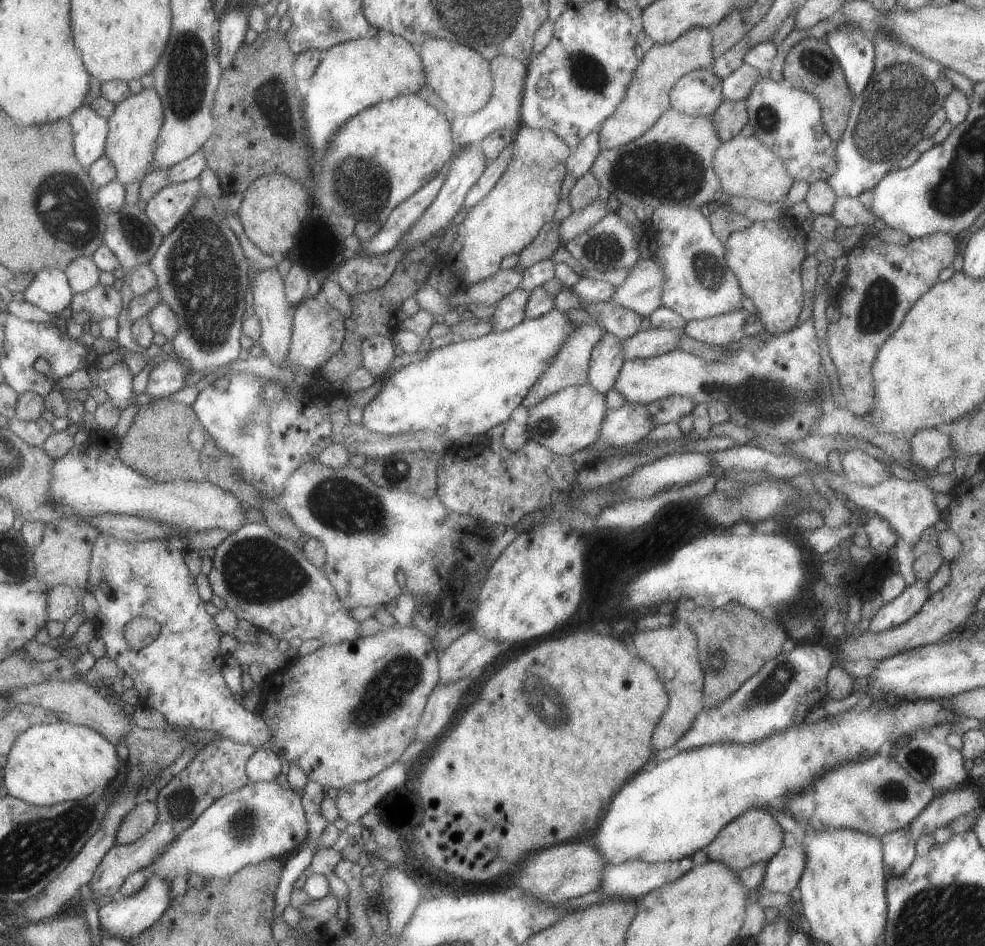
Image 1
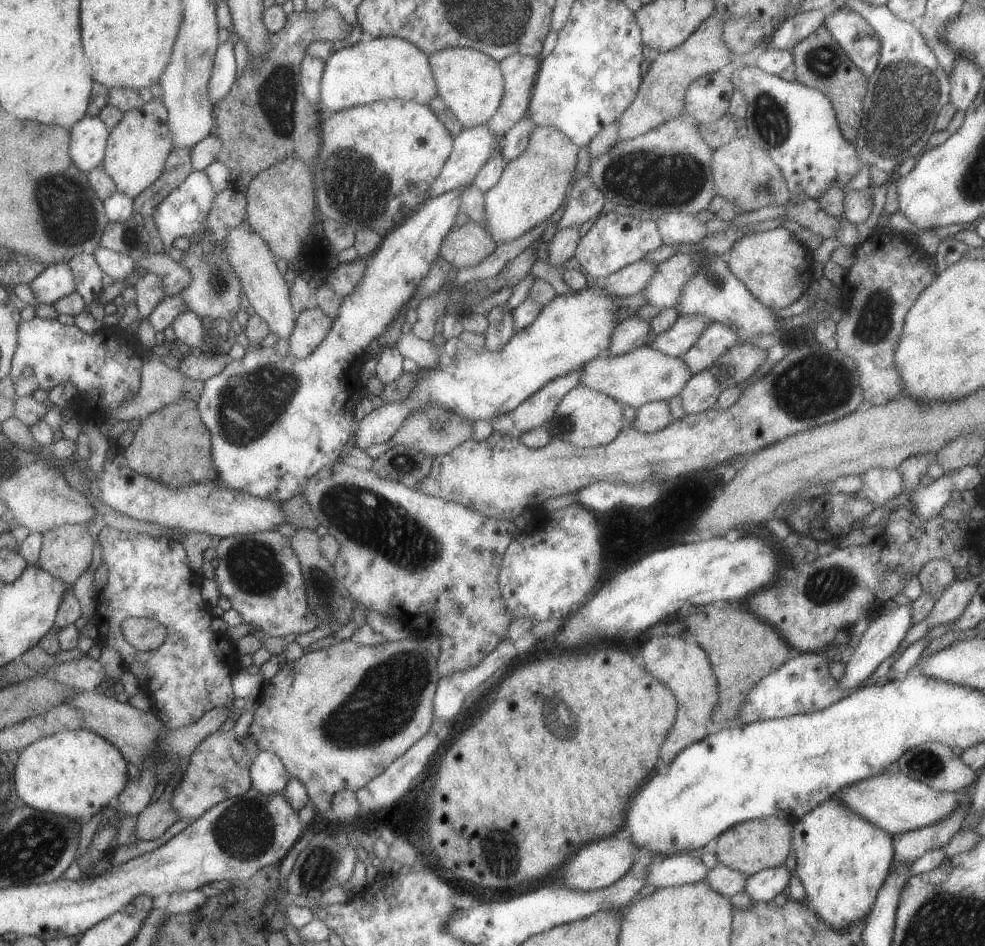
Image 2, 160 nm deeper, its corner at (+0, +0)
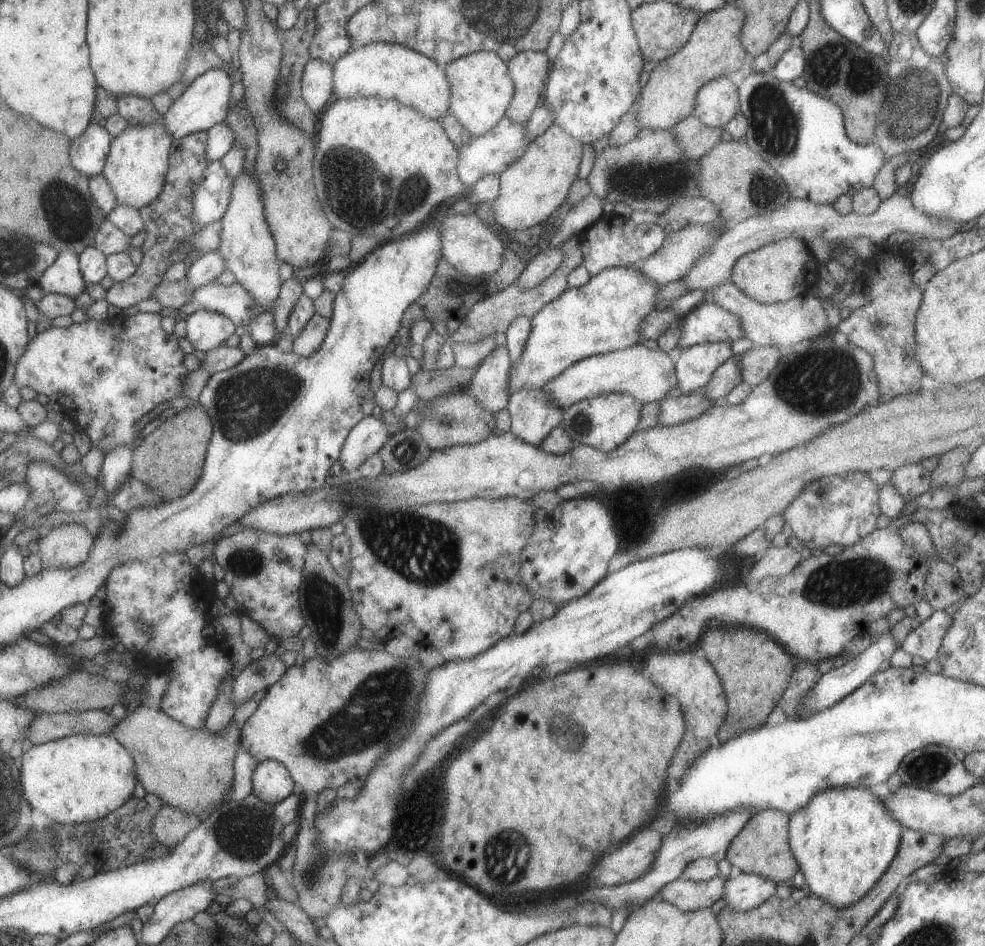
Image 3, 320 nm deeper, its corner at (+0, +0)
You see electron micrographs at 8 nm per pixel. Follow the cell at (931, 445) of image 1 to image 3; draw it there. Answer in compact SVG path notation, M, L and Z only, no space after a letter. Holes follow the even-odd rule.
M911 463L896 468L887 482L905 502L913 501L929 488L934 489L933 482L930 480L930 472L921 467L920 463Z

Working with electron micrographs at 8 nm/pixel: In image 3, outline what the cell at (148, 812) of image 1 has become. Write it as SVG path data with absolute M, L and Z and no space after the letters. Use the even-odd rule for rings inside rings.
M163 805L157 813L154 813L153 818L153 836L157 843L168 848L179 844L185 835L201 822L197 815L181 812L169 805Z

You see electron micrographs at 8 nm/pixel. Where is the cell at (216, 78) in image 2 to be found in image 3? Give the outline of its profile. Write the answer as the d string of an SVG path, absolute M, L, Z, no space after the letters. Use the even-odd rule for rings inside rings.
M209 69L196 76L162 116L162 125L173 139L197 132L206 131L214 124L220 123L230 109L230 92L232 83L221 69Z

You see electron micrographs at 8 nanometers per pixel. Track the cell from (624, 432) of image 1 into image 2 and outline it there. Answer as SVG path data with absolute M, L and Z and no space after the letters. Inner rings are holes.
M655 401L637 408L635 418L633 418L633 422L629 426L635 428L637 432L649 434L671 424L674 421L673 417L669 413L667 401Z

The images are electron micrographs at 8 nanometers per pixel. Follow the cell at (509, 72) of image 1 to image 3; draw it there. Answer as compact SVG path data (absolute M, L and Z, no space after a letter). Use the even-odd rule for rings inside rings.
M521 51L506 65L514 84L514 95L504 114L513 122L524 123L535 107L543 102L551 62L544 51Z

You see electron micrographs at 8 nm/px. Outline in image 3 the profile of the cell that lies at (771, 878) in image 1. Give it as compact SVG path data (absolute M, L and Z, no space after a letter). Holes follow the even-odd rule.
M741 873L735 878L727 878L721 898L733 910L746 911L759 906L775 894L775 886L768 878Z

